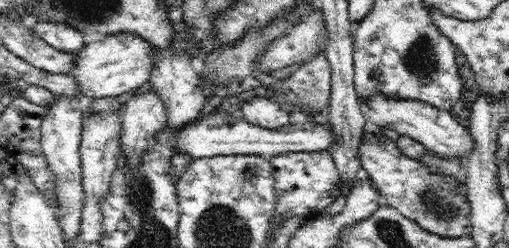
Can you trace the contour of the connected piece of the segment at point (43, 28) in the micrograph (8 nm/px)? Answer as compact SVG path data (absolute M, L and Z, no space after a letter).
M33 18L29 21L29 25L38 38L55 47L58 51L75 53L76 49L80 49L85 44L82 33L67 23Z

